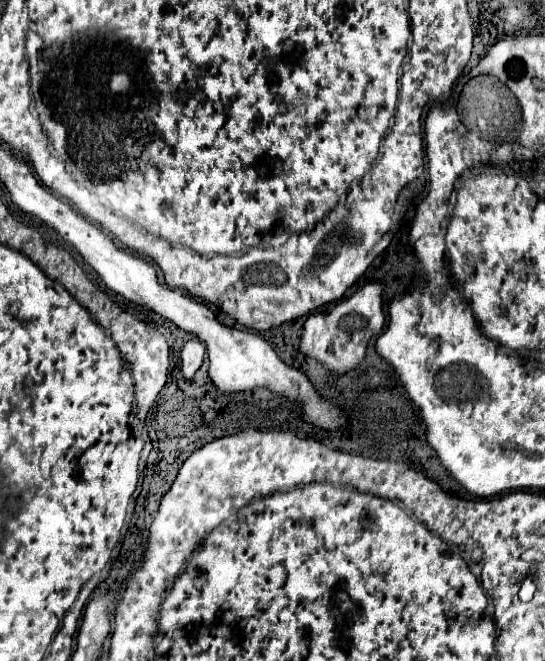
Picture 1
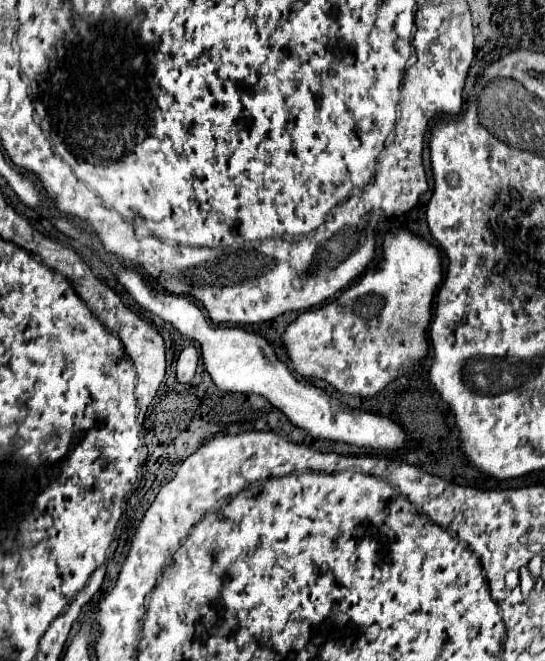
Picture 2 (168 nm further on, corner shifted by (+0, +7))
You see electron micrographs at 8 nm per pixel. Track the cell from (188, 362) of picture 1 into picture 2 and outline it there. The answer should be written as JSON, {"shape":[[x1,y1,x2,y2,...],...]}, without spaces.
{"shape":[[189,345,181,351,179,359,177,359,177,379,181,383,187,383,195,377,195,371,197,371,197,359,199,359,199,351,197,347]]}

